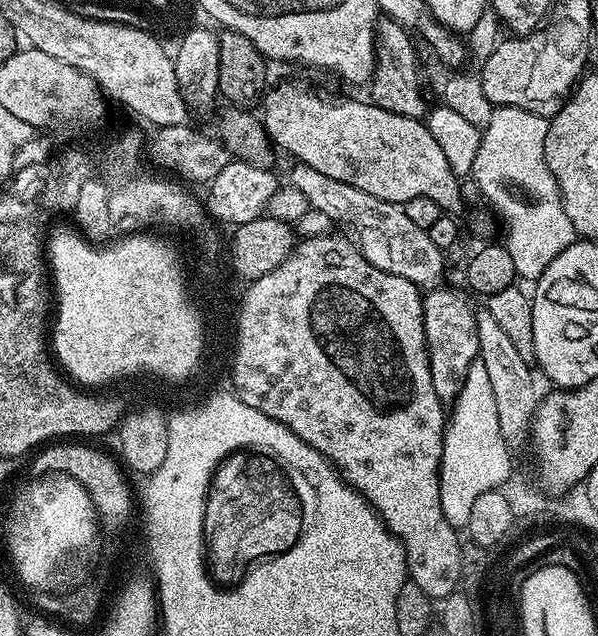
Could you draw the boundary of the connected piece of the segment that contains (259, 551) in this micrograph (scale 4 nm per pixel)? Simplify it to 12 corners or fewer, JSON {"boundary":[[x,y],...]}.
{"boundary":[[272,459],[216,475],[206,566],[236,579],[300,539],[301,496]]}

